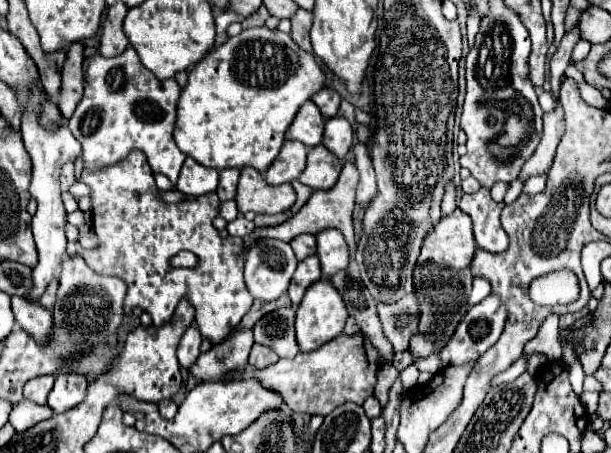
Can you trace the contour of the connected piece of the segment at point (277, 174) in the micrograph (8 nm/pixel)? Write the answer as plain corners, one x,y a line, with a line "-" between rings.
286,140
278,158
266,170
266,182
276,186
276,184
296,180
306,166
306,154
308,154
308,148
302,142

